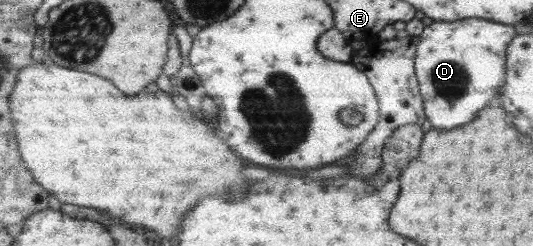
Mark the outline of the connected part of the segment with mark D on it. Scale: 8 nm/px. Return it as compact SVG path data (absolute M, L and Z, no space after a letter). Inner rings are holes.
M475 17L449 22L426 22L416 45L415 69L420 83L420 93L423 95L425 114L432 128L453 130L457 126L471 122L481 108L499 104L499 94L505 84L507 47L516 33L513 27L513 25Z

